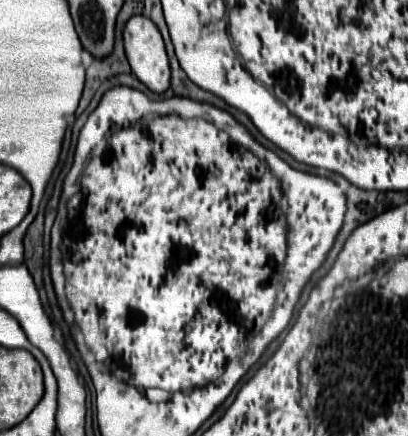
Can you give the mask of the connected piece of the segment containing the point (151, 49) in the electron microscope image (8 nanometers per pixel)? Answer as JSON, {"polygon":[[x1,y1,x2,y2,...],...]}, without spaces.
{"polygon":[[129,19,123,29,125,53,133,75,153,93,161,95,171,87,171,69,163,37,151,19]]}

